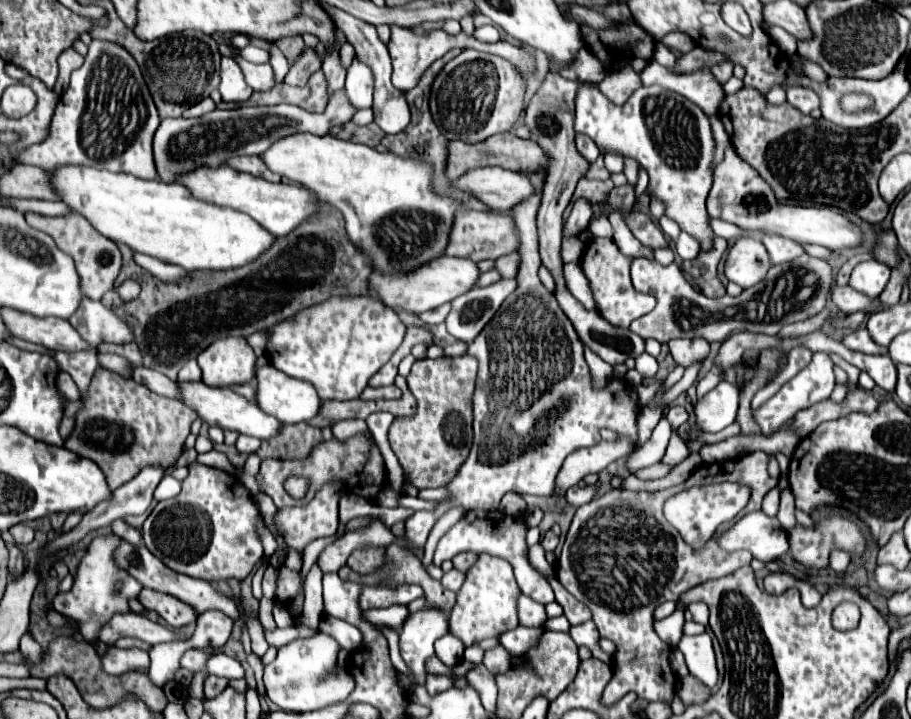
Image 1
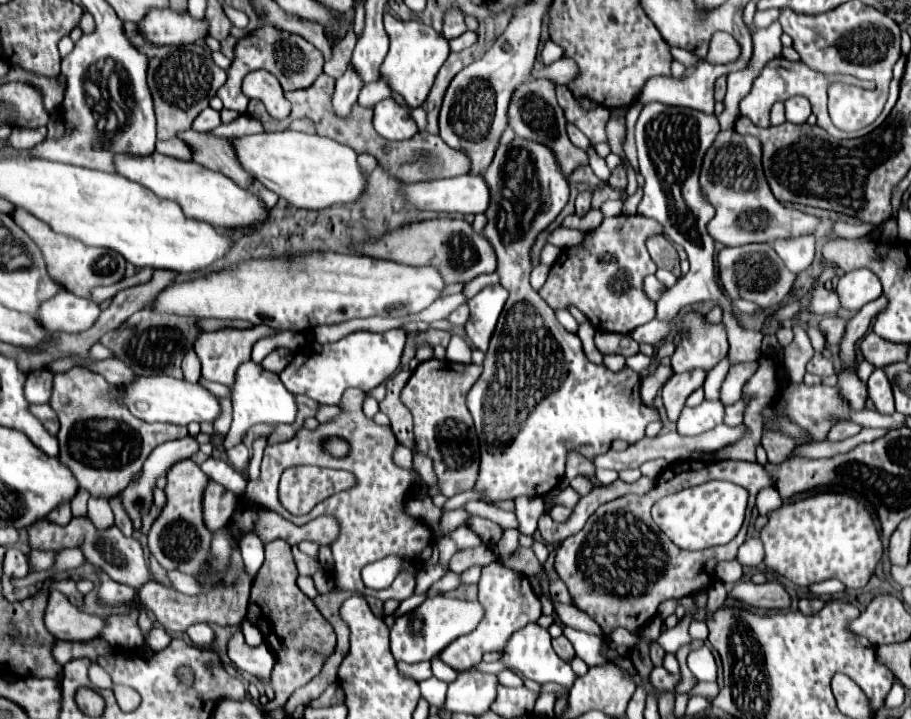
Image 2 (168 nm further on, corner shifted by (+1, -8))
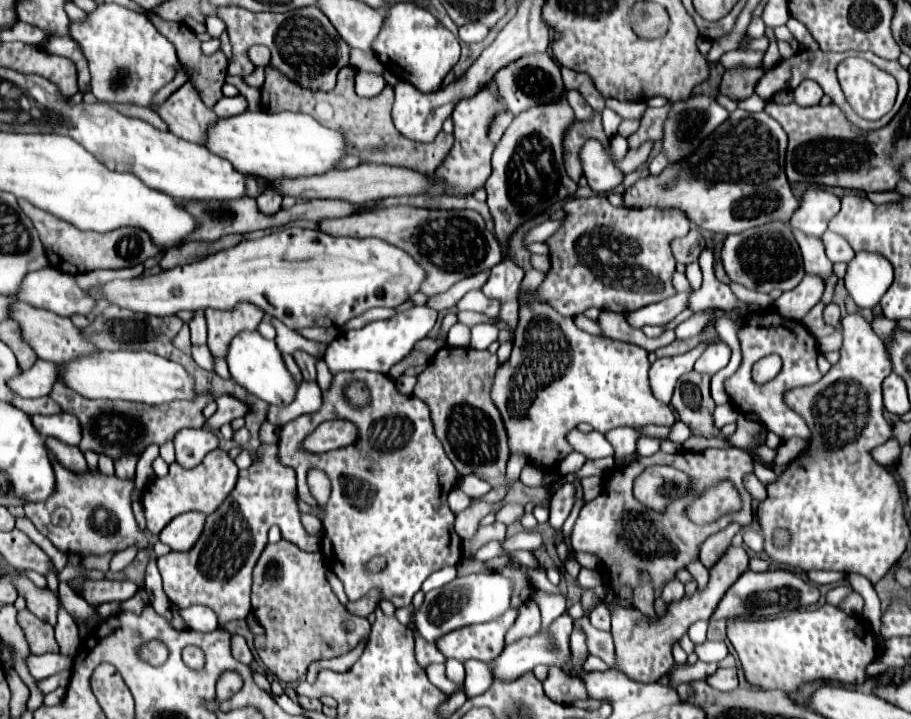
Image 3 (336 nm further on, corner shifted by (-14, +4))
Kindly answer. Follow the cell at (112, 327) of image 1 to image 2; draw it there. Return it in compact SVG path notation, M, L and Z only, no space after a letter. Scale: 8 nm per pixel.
M67 290L41 304L37 320L51 332L85 332L99 318L101 310L95 302L79 298Z

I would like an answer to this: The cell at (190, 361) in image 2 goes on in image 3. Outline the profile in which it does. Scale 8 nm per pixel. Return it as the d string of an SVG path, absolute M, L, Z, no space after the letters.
M196 310L190 320L190 332L192 332L192 344L206 344L206 320L204 310Z

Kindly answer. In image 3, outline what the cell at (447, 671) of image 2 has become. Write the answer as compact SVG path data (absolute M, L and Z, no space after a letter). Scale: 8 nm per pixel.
M448 660L446 662L446 678L456 682L456 684L462 684L464 682L464 666L462 666L462 662Z

